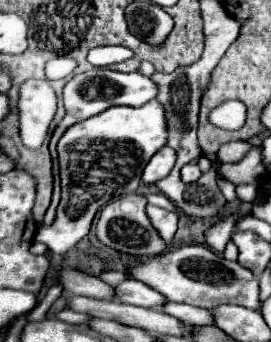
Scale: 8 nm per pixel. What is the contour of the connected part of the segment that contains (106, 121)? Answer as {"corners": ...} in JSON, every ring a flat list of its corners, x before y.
{"corners":[[152,100,140,108,114,106,72,126,60,138,60,178,62,198,56,218,50,226,36,232,36,240,46,244,54,254,70,252,92,226,96,212,122,194,132,194,142,178,148,160,166,144,166,116,164,106]]}

